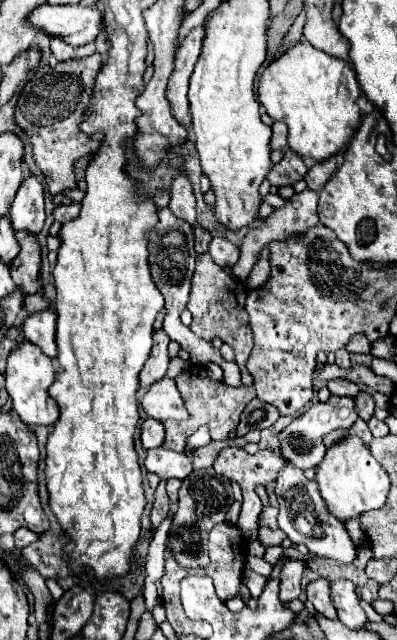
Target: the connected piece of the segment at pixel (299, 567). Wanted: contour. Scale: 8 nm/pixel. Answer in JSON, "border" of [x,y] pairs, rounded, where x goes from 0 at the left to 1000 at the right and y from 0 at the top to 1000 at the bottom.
{"border":[[[723,872],[723,878],[708,888],[708,913],[703,913],[703,938],[728,941],[753,934],[758,928],[758,900],[773,888],[763,872]]]}

